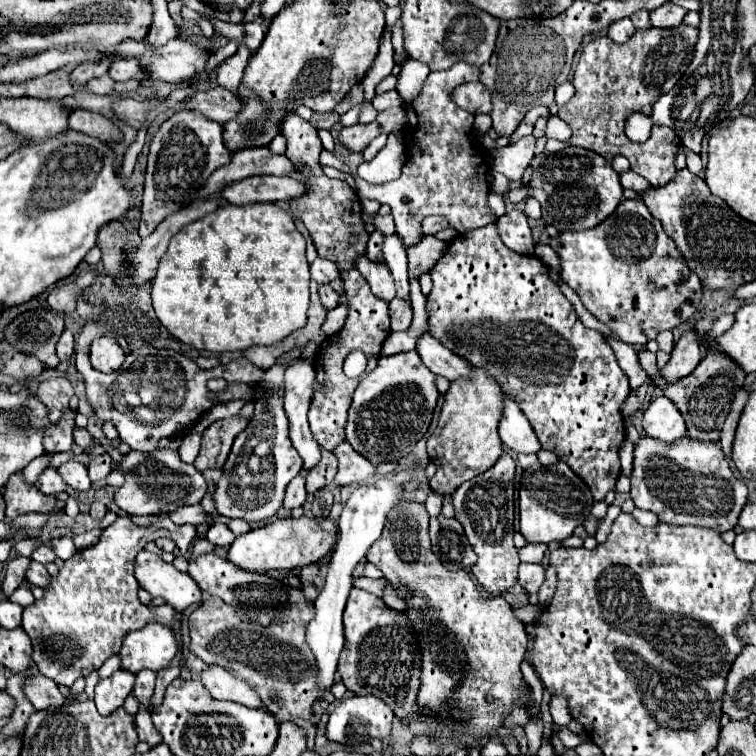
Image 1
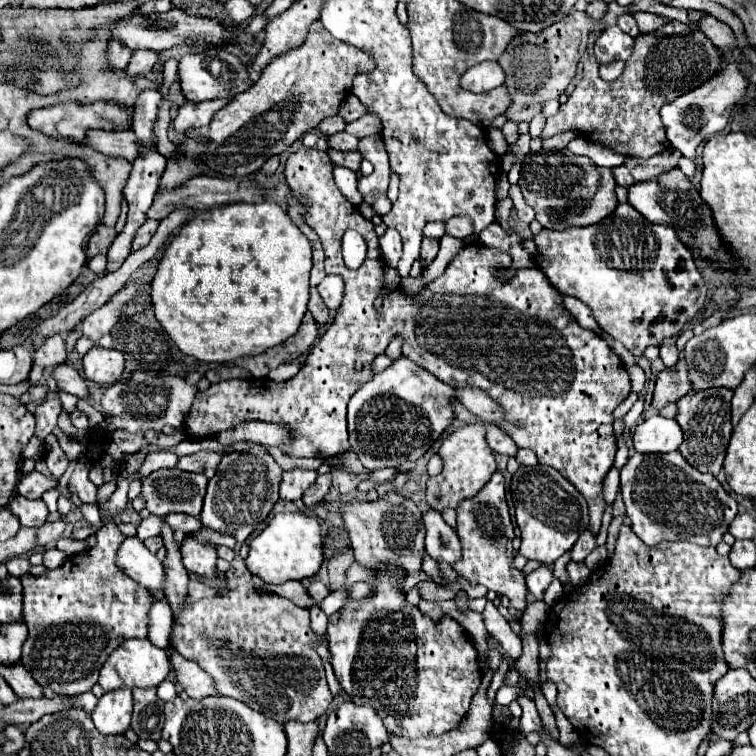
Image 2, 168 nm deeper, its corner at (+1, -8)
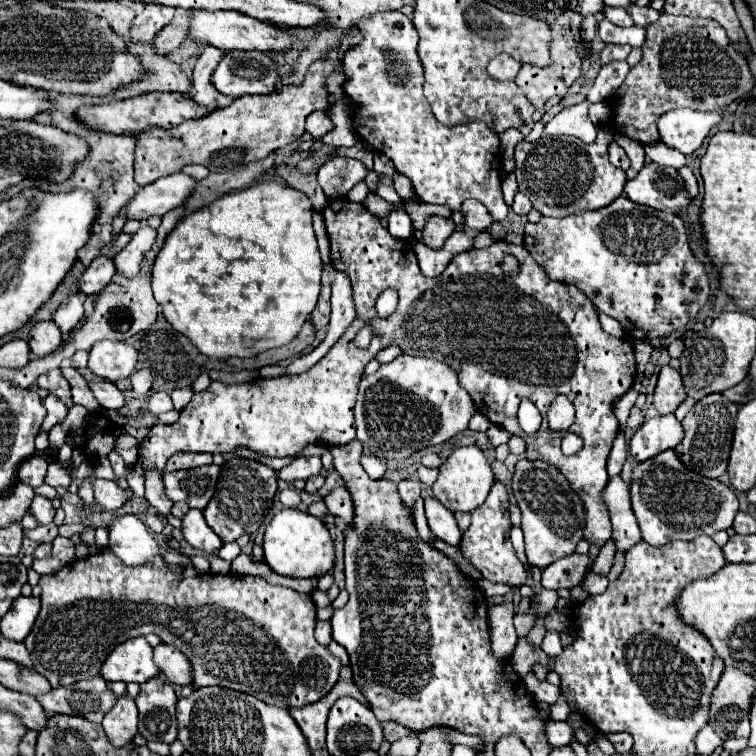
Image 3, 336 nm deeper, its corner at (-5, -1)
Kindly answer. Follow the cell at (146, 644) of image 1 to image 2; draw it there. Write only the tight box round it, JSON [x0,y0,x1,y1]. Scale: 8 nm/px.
[98,639,170,691]

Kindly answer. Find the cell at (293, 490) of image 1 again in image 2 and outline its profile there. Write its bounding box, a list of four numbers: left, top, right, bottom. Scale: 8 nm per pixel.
[280,469,318,501]

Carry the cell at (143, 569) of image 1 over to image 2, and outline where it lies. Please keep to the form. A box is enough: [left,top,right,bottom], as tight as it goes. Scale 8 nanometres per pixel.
[116,537,164,591]

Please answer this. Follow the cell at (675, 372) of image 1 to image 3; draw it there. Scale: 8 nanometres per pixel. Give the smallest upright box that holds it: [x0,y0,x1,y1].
[654,366,686,414]

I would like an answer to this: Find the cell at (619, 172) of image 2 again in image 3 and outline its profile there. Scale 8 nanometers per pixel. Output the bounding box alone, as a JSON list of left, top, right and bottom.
[608,142,630,170]

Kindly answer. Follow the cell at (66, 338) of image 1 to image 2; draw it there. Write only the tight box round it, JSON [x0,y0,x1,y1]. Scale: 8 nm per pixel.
[29,335,66,385]

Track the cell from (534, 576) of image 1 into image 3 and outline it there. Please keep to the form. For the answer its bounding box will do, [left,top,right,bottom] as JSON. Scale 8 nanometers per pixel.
[542,552,590,590]

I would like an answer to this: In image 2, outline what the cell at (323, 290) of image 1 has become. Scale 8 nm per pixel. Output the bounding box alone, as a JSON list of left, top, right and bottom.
[308,289,328,325]

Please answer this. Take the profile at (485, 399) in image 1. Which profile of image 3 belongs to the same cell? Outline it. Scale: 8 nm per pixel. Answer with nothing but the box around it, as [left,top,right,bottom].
[432,444,494,512]

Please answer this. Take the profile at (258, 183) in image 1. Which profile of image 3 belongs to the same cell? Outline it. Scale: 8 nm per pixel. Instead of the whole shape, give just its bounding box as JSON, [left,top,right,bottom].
[126,172,198,220]

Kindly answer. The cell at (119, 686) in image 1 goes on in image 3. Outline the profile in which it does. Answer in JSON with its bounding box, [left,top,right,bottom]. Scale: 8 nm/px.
[102,694,138,748]

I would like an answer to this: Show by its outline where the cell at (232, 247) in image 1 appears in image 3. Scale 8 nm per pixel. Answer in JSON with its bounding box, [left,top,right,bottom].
[152,182,322,360]

